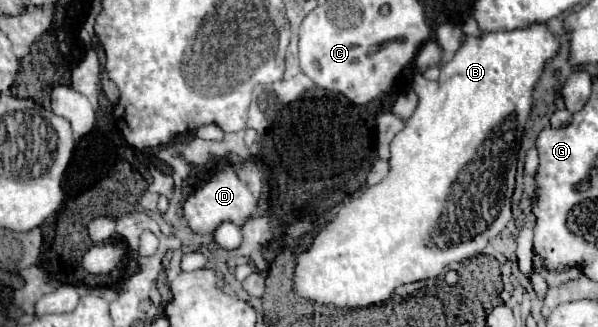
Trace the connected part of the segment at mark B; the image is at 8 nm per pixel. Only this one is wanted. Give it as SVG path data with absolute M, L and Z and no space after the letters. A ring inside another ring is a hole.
M534 23L516 31L496 31L496 33L482 33L478 37L472 35L464 35L462 39L462 47L452 55L452 59L442 65L440 69L440 77L436 81L428 81L422 75L414 77L414 91L420 97L420 103L414 111L414 115L406 121L406 127L394 137L392 145L390 145L390 173L386 179L382 179L378 185L366 187L358 197L350 199L340 213L336 215L334 221L330 221L316 237L312 247L302 253L298 257L298 265L296 265L296 273L294 273L294 283L296 283L296 293L304 299L316 301L316 303L332 303L338 307L368 307L374 303L382 303L384 299L388 299L394 289L398 285L404 283L414 283L420 279L430 279L430 277L438 277L442 273L442 269L450 263L460 263L464 259L470 259L478 253L484 251L484 247L488 245L488 241L498 235L508 221L512 219L512 209L510 209L510 199L514 193L514 175L516 175L516 157L518 157L518 149L520 149L520 139L522 139L522 129L528 121L528 115L532 111L532 93L536 83L540 81L544 67L548 61L552 61L560 51L560 39L558 35L546 25L546 23ZM444 209L452 209L452 217L448 217L444 213Z

